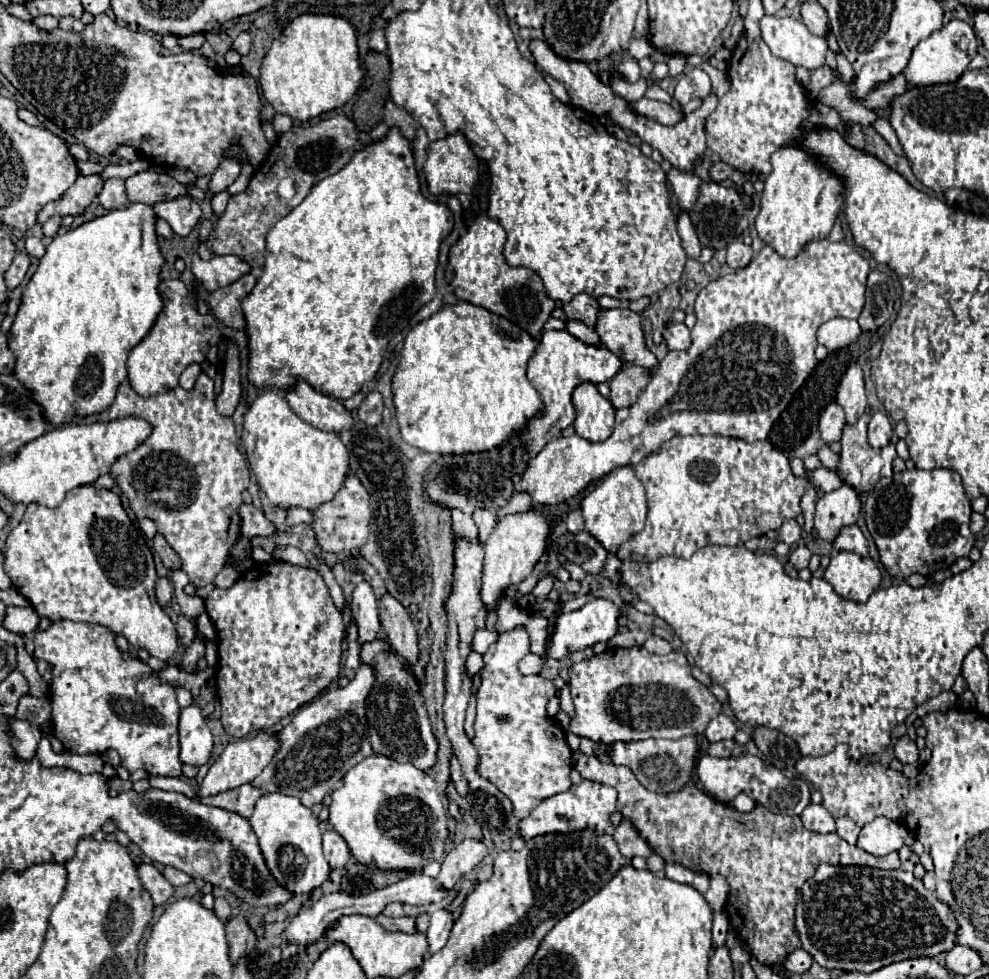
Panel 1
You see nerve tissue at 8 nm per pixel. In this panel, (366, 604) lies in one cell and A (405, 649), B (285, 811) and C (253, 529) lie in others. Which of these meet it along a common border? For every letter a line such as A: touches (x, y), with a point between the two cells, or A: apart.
A: touches (379, 619)
B: apart
C: apart

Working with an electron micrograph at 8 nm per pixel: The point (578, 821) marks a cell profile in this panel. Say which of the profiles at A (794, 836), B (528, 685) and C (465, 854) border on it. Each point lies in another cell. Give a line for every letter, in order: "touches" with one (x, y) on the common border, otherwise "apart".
A: touches (608, 785)
B: touches (543, 800)
C: apart

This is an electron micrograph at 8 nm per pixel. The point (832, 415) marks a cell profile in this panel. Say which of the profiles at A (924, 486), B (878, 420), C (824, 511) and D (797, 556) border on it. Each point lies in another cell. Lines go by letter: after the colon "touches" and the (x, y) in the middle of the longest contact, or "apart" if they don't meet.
A: apart
B: apart
C: apart
D: apart

